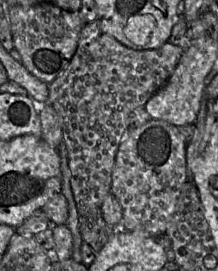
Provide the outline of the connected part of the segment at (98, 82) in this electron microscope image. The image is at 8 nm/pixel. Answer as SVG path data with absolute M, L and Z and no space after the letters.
M96 20L91 23L86 23L79 36L78 46L74 56L69 62L66 69L49 84L49 103L55 109L61 120L61 127L63 131L63 140L66 144L68 151L68 164L71 172L71 189L73 192L74 200L76 203L77 211L80 218L83 217L94 217L100 213L100 207L102 205L105 197L111 193L111 179L112 179L112 171L115 164L115 157L119 147L121 140L124 137L125 132L128 129L128 119L129 115L133 110L139 107L144 107L147 101L167 82L167 80L173 74L175 68L177 67L184 49L174 46L168 42L163 44L157 49L151 50L134 50L122 45L116 39L111 37L110 35L104 33L101 28L99 21Z

